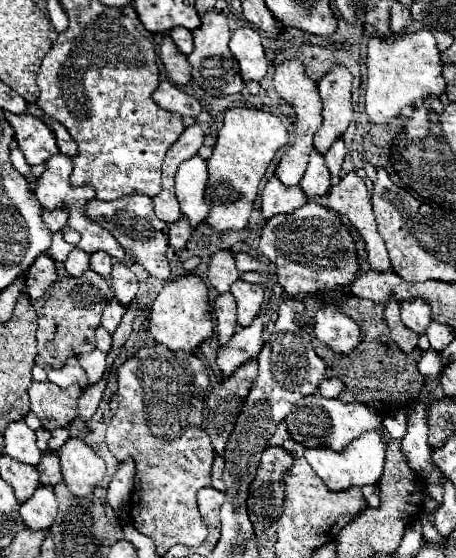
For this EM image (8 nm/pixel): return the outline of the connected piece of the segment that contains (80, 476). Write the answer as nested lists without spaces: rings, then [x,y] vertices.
[[[69,438],[59,448],[59,460],[63,482],[75,496],[93,494],[105,476],[105,462],[79,438]]]

